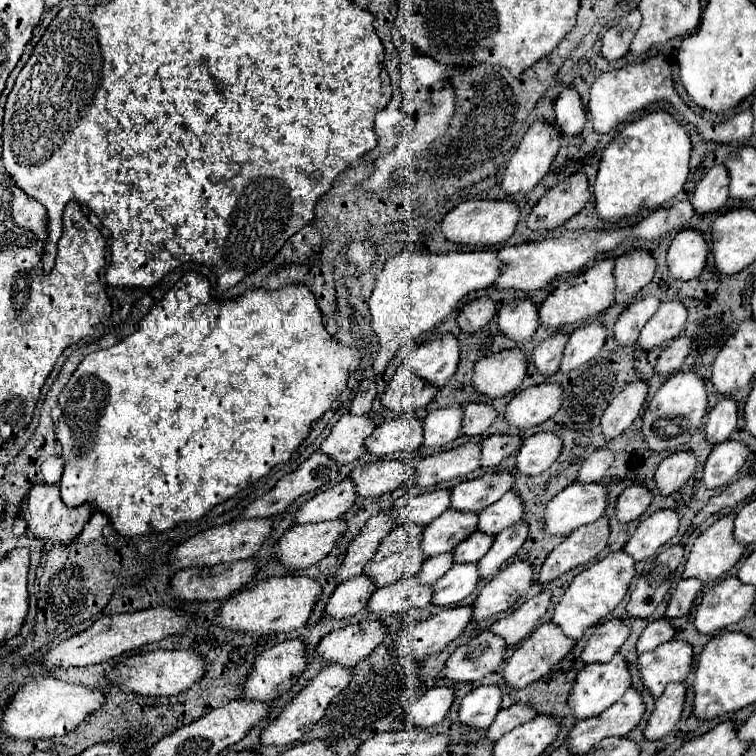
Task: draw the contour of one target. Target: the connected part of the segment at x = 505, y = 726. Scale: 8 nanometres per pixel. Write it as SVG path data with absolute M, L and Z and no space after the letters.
M513 704L505 710L499 710L495 722L487 730L489 740L499 740L509 730L517 728L519 724L525 724L537 716L537 710L531 704Z

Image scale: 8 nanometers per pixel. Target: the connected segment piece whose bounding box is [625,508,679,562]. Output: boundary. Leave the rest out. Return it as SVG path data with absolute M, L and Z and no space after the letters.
M665 508L651 516L647 516L633 536L629 538L625 552L635 558L635 562L641 562L649 556L653 556L667 540L671 540L677 534L679 528L679 516L675 510Z

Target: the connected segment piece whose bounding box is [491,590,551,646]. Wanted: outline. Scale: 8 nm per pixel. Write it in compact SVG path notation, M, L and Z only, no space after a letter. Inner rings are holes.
M543 590L537 596L533 596L531 600L527 600L525 604L521 604L515 612L511 612L509 616L497 620L491 630L497 632L499 636L503 636L507 640L507 644L517 644L521 642L529 632L533 632L539 624L539 618L547 612L547 608L551 606L551 592Z

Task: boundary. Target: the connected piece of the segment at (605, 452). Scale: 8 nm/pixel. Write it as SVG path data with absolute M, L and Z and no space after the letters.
M607 446L591 452L589 458L585 460L577 480L579 482L599 482L603 478L603 474L609 470L611 462L613 462L613 452Z

